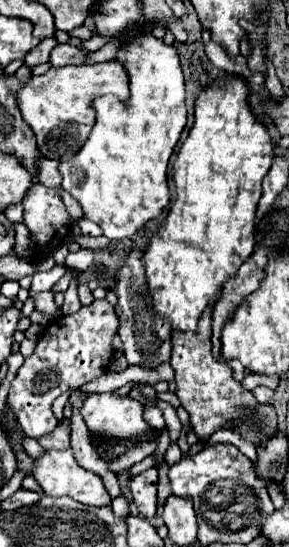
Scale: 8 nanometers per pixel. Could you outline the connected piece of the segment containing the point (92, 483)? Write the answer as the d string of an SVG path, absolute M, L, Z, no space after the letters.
M48 449L48 451L44 451L42 457L36 457L36 467L32 469L32 477L42 487L42 491L50 497L64 497L66 495L78 503L94 505L94 507L102 507L102 505L112 503L112 499L108 497L108 493L102 485L102 479L96 473L82 469L74 459L72 449L62 449L62 451Z

